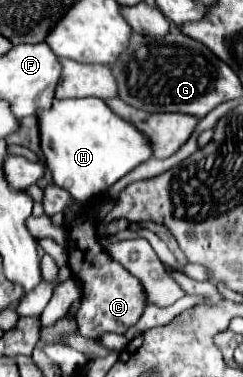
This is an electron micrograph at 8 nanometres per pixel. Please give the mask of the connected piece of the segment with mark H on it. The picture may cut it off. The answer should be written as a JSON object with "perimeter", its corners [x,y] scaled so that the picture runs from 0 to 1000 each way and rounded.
{"perimeter":[[[387,257],[255,263],[255,268],[222,263],[214,279],[181,294],[156,294],[148,310],[156,310],[165,395],[181,411],[181,432],[189,432],[198,454],[214,459],[222,485],[239,485],[239,496],[272,501],[321,544],[346,538],[354,528],[420,512],[428,501],[461,496],[494,469],[510,469],[560,438],[576,438],[584,427],[626,416],[617,374],[568,342],[551,342],[543,326],[527,326],[502,310],[486,310],[477,300],[461,300],[453,284],[420,263],[387,263]]]}

